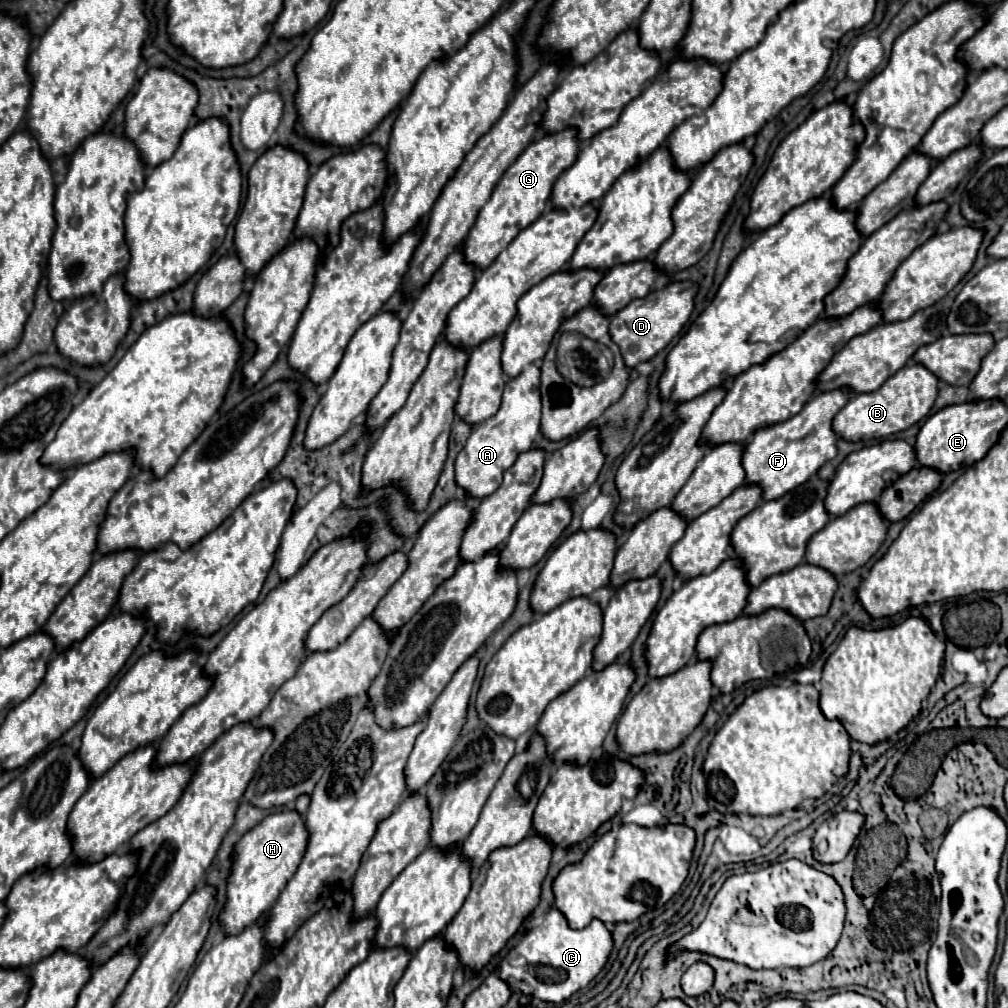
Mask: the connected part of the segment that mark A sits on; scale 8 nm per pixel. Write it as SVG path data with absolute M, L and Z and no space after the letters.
M536 363L526 365L526 369L506 383L502 405L496 415L476 425L468 443L456 457L456 483L466 489L474 499L484 499L496 491L502 483L504 471L508 471L516 457L530 449L534 437L540 431L542 399L540 399L540 367Z

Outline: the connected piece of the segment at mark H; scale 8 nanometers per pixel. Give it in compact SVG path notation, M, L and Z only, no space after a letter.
M278 811L268 815L262 823L258 823L252 831L248 831L234 849L234 865L228 877L228 895L226 905L220 915L222 927L226 933L238 933L244 927L252 925L262 913L266 913L282 889L296 873L306 847L310 833L306 829L306 821L298 811Z

